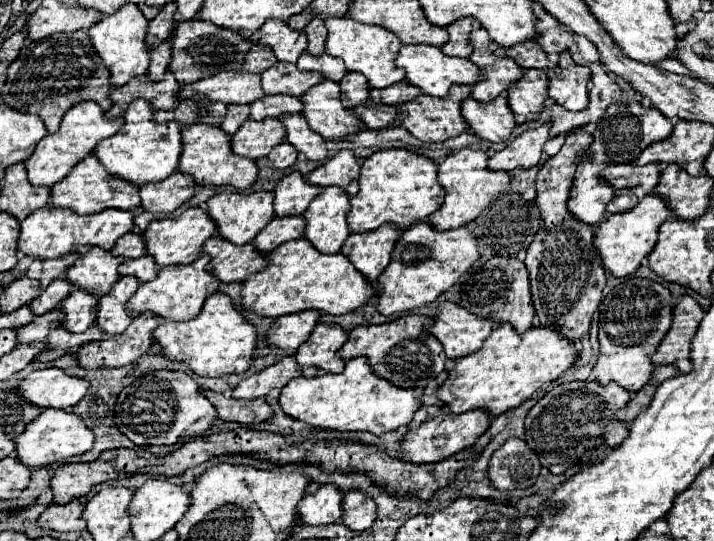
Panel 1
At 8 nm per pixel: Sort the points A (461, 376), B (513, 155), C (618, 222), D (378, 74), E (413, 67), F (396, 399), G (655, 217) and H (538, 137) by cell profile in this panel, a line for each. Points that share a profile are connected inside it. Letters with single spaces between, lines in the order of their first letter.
A
B H
C G
D
E
F

